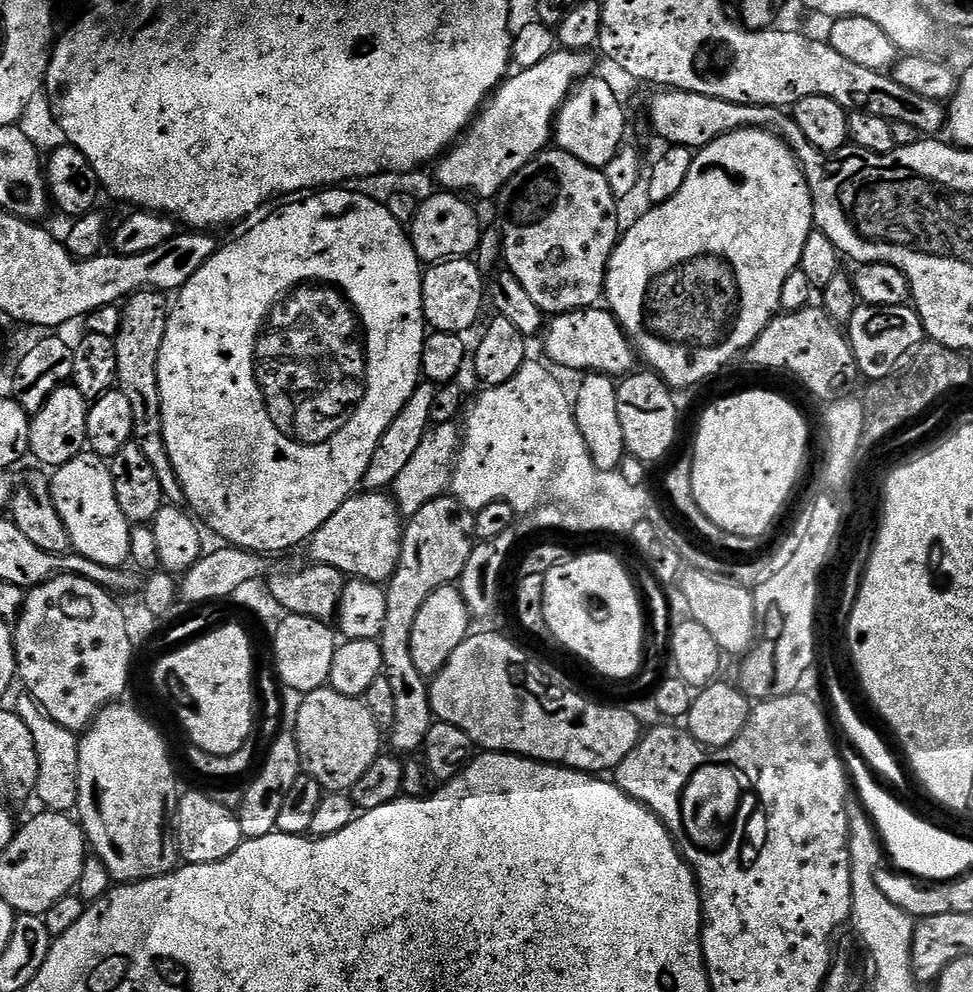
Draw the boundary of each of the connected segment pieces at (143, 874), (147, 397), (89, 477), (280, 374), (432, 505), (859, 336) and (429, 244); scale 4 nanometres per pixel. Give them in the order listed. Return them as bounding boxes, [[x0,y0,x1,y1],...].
[[76,702,176,882],[116,290,185,506],[50,450,133,569],[254,276,372,448],[379,494,478,753],[846,303,925,382],[410,190,482,266]]

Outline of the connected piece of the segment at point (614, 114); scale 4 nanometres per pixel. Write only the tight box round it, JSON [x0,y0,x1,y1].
[554,74,625,170]

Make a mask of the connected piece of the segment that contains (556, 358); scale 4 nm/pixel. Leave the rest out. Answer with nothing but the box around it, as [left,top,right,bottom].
[542,306,638,378]

